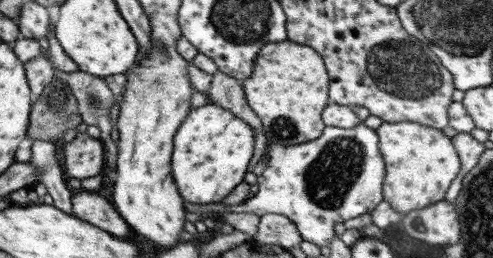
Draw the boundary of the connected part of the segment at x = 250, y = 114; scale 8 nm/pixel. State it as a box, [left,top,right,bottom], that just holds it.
[206,72,268,172]

